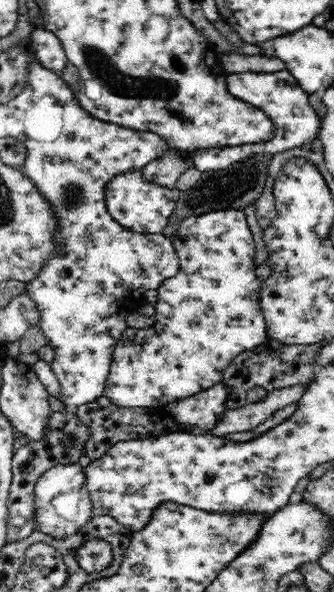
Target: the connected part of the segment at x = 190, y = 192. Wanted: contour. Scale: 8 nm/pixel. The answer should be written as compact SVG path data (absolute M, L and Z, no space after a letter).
M259 153L239 163L229 165L227 169L217 171L203 171L201 179L193 187L181 190L173 213L169 216L169 223L162 229L162 234L171 238L177 231L180 223L189 215L203 215L210 211L226 209L243 210L246 205L257 201L265 189L268 165L273 154Z

